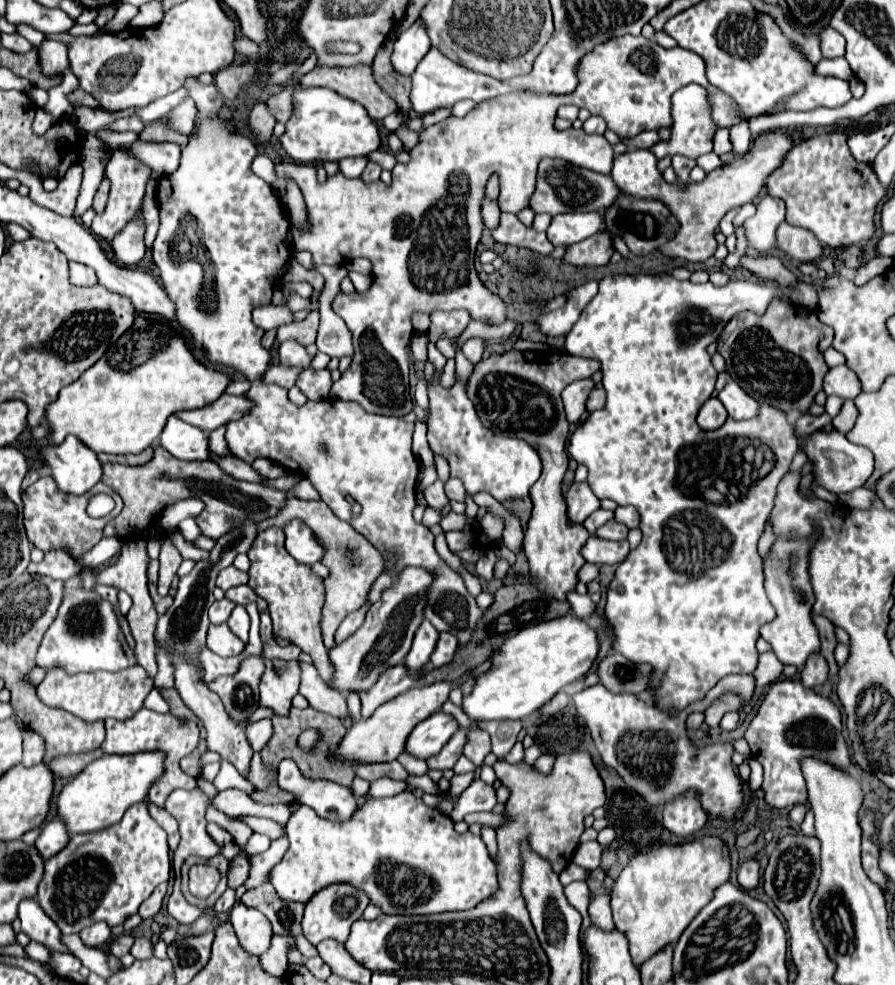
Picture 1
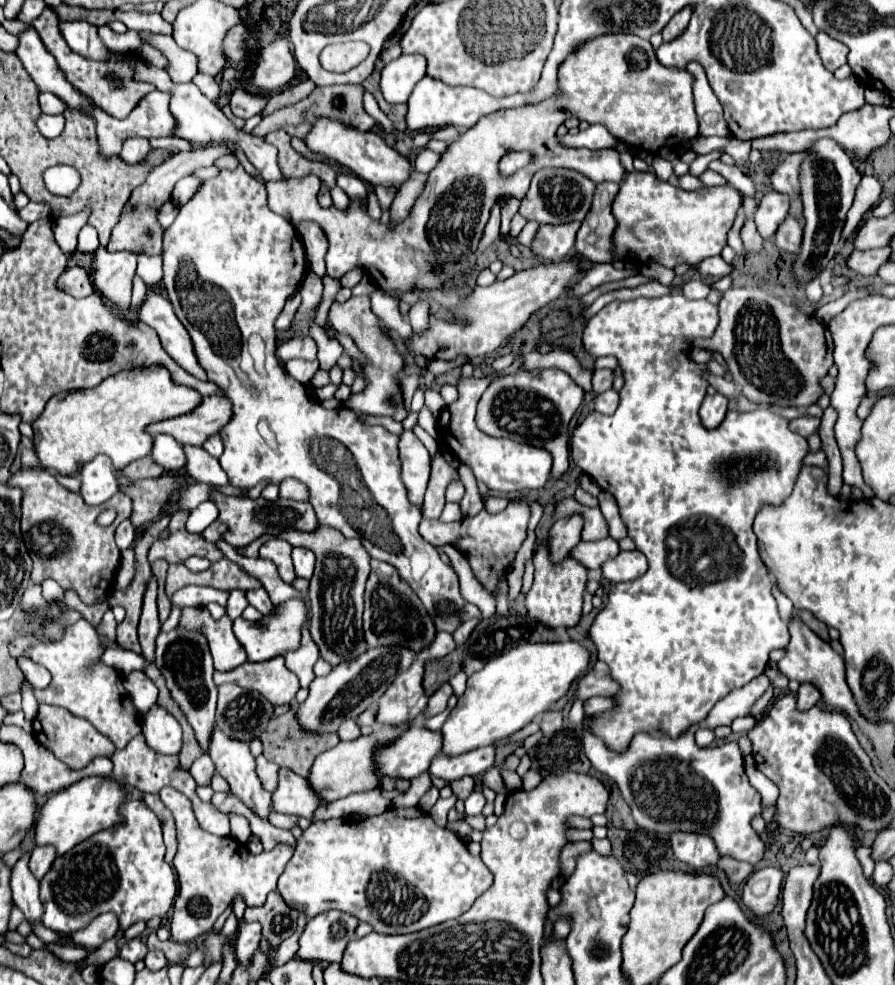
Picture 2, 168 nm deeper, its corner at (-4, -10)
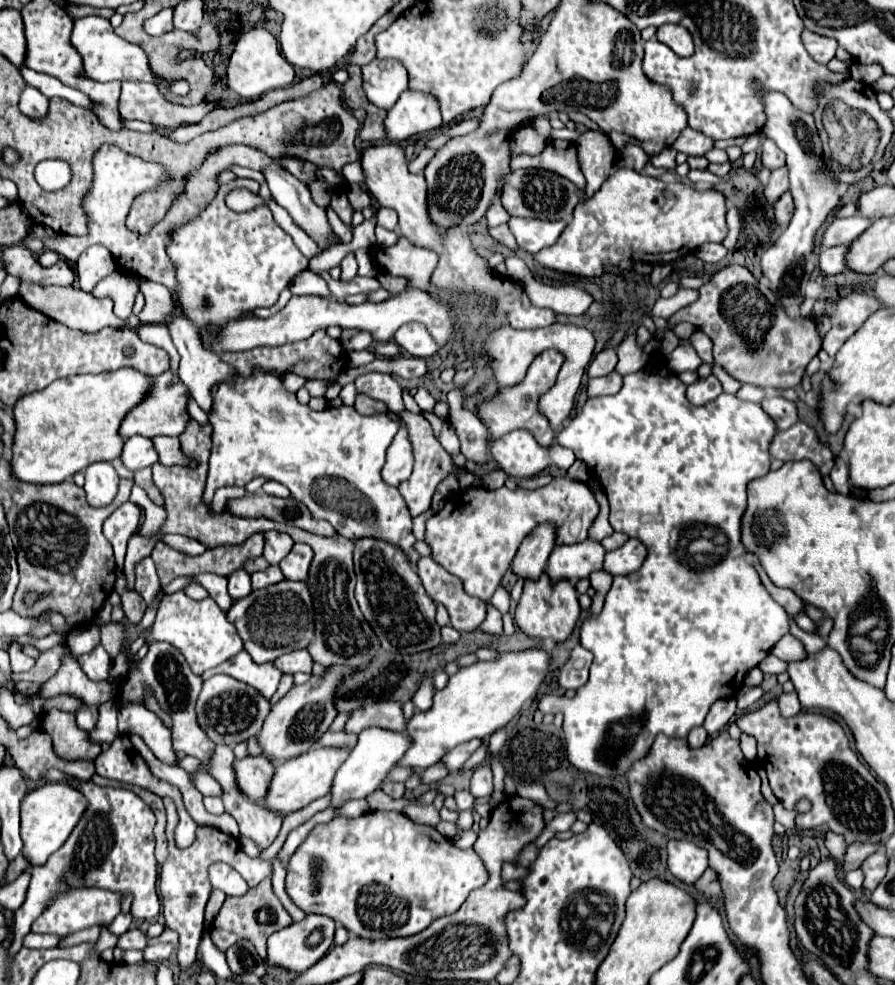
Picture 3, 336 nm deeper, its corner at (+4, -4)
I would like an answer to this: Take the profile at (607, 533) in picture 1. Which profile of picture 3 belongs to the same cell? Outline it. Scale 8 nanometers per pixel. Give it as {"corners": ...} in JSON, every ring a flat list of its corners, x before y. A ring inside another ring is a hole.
{"corners":[[584,540,572,546,556,546,548,558,546,574,550,582,568,580,576,584,580,578,588,578,590,572,602,568,606,550,596,540]]}

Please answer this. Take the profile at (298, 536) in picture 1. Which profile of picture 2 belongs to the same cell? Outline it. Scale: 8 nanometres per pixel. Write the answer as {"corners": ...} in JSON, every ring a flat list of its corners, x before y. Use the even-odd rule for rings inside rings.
{"corners":[[294,548,292,550,292,560,294,560,296,574,300,578,312,578,312,572,314,572,314,554,312,554,312,550]]}

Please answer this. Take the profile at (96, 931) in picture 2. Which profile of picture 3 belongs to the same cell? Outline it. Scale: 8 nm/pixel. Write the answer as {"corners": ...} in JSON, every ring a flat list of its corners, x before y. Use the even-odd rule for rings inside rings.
{"corners":[[74,888,72,892,64,892,64,896,56,896,56,900,48,904,48,908,32,922,32,932,66,936,92,926,110,926,120,914,120,904,122,896,116,896,116,892,104,892,100,888]]}

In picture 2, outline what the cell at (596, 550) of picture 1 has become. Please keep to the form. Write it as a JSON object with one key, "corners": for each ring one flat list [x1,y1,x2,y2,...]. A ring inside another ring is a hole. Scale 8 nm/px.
{"corners":[[622,550,616,558,604,562,602,574,612,584,626,582,642,576,646,572,646,556,638,550]]}

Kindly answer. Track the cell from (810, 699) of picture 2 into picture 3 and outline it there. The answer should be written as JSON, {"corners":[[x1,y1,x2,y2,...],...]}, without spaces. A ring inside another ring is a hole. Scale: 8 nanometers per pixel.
{"corners":[[792,692,792,694,782,694,782,696,778,696,778,706,780,706,780,714,782,714,784,718,796,716,796,714,798,714,798,712,802,710,802,706,800,706,800,700,798,700,796,692]]}

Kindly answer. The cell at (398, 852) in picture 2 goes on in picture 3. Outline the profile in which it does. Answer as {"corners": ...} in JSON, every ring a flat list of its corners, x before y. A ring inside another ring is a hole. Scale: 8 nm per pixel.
{"corners":[[368,810,366,814,362,814,360,818,344,818,344,816,334,816,328,822,316,824,310,834,306,836,306,840,296,848,296,852,290,858,290,866,288,866,288,874,286,874,286,892,292,898,292,902,302,908,306,914,324,914,328,918,332,918,334,922,340,922,350,934,360,936,360,938,368,938,368,940,380,940,380,938,404,938,404,936,412,936,416,932,422,932,424,928,428,928,428,924,432,924,436,918,446,916,446,914,454,914,464,900,468,898,468,894,474,888,480,888,482,884,486,884,484,880,488,880,488,872,480,860,480,856,468,848,468,850,460,850,456,848,446,836,442,836,436,828,426,826,426,824,414,824,408,816,404,816,402,812,376,812,376,810]]}

